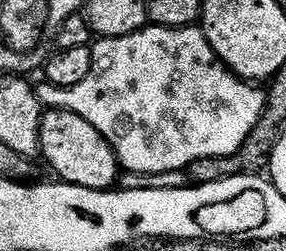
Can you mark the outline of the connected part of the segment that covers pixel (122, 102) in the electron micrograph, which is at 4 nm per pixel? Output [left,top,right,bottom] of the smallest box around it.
[35,25,265,174]

